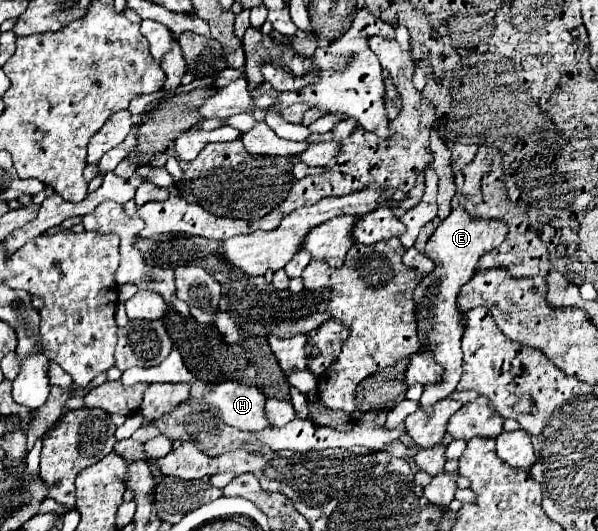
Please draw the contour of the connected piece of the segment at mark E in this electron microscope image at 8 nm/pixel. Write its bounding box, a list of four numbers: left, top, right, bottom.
[414,205,508,413]

